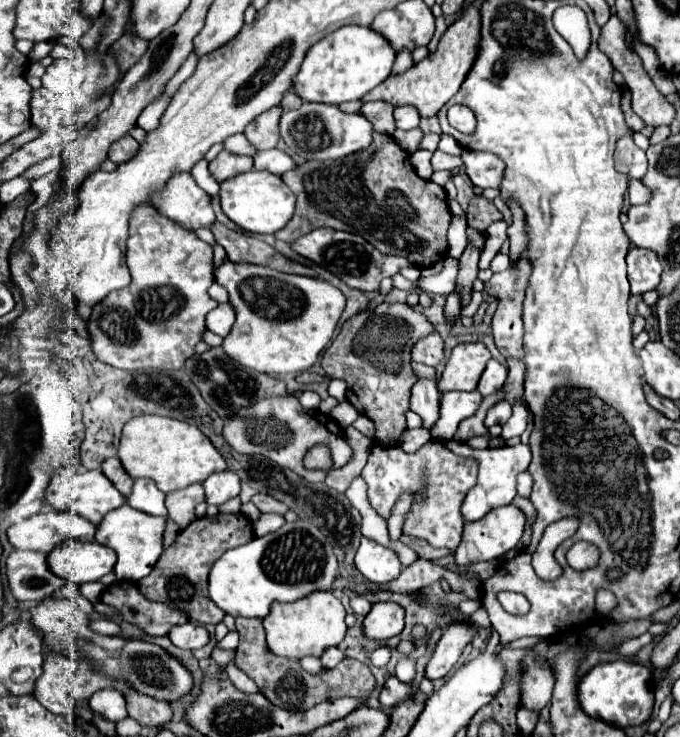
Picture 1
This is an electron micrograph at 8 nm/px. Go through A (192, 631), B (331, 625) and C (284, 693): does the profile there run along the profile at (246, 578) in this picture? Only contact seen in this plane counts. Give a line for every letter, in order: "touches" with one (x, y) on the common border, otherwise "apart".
A: apart
B: touches (293, 600)
C: touches (249, 617)

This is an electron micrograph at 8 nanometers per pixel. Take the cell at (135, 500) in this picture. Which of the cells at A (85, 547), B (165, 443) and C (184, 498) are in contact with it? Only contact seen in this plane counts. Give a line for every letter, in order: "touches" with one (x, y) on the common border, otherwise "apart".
A: apart
B: touches (154, 481)
C: touches (165, 505)

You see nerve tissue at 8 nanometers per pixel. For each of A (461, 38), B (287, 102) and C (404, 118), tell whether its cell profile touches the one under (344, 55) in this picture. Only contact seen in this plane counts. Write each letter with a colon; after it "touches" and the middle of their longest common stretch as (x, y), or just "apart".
A: touches (375, 86)
B: touches (296, 95)
C: apart

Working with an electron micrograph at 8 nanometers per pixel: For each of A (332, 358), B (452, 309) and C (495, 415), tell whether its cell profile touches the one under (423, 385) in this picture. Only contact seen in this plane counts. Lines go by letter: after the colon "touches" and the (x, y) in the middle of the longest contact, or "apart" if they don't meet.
A: touches (410, 393)
B: apart
C: apart

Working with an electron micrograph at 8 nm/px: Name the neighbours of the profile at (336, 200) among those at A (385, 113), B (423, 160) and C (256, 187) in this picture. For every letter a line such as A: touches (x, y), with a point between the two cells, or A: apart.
A: touches (383, 133)
B: touches (415, 171)
C: touches (294, 206)

